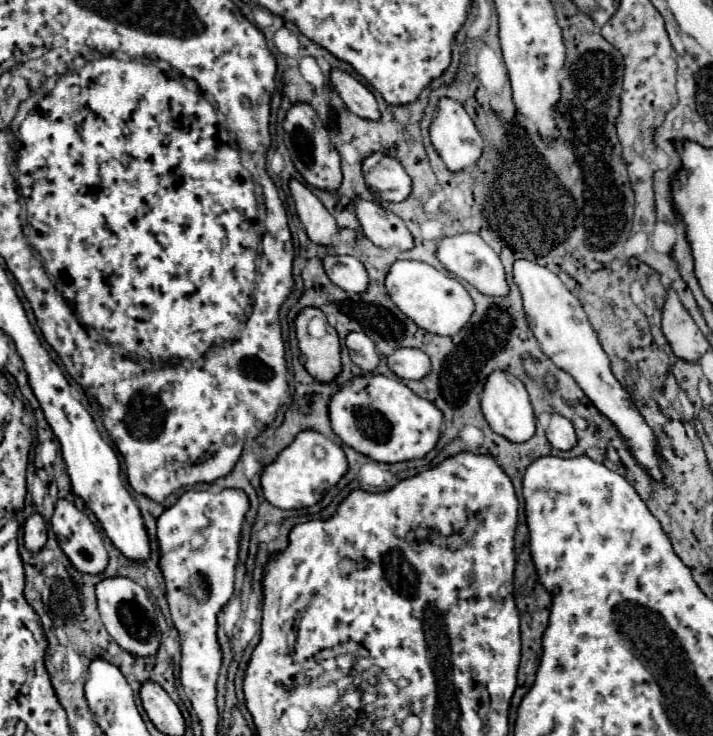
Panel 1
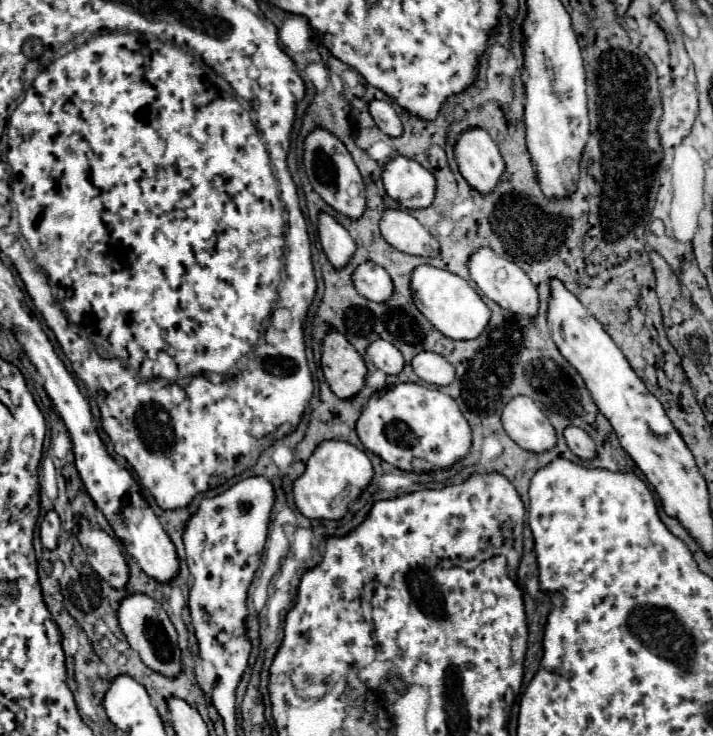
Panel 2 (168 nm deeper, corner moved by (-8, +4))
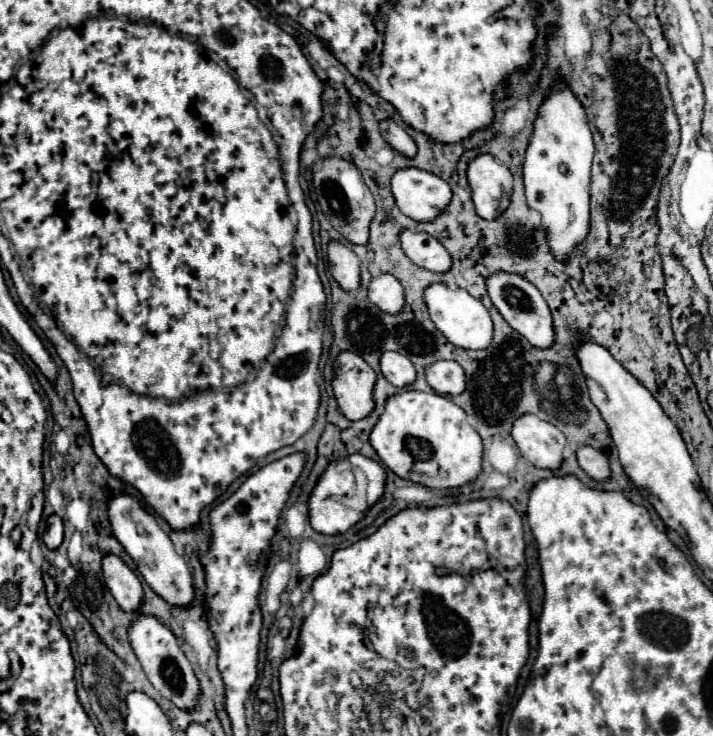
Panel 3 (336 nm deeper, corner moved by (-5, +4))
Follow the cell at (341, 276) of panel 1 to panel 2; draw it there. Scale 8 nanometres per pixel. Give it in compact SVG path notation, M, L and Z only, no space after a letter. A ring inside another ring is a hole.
M364 262L362 266L356 268L354 284L356 284L356 290L372 302L386 302L394 292L390 274L374 262Z

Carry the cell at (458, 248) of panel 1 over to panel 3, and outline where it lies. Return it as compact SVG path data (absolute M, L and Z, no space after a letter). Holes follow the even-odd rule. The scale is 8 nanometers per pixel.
M495 272L487 276L485 284L487 284L487 292L493 306L509 322L511 328L523 334L535 348L549 348L553 344L553 322L551 322L549 306L543 300L541 292L529 280L511 272Z

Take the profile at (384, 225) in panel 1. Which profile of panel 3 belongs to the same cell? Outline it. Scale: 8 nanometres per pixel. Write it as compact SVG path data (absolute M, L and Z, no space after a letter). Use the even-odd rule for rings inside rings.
M405 228L399 234L399 242L405 256L413 264L427 268L431 272L445 272L447 268L451 268L451 256L437 238L425 232L415 232Z

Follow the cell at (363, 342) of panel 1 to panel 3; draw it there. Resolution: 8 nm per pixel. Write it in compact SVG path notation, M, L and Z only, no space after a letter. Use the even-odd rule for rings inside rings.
M383 352L379 366L383 376L397 388L405 388L415 382L415 368L411 360L399 352Z

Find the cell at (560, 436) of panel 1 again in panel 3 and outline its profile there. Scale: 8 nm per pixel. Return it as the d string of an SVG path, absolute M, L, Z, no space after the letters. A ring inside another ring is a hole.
M579 446L577 448L577 460L579 460L579 466L593 480L607 480L607 476L611 474L607 458L603 458L601 450L595 450L593 446Z

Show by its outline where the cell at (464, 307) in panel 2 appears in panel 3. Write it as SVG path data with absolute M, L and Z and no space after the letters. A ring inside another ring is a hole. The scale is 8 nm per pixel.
M429 284L423 290L423 300L427 304L433 324L451 344L455 344L459 348L467 348L467 350L487 348L487 344L491 342L491 336L493 336L491 316L487 312L487 308L477 298L473 298L467 290L463 290L459 286L449 288L447 284Z

